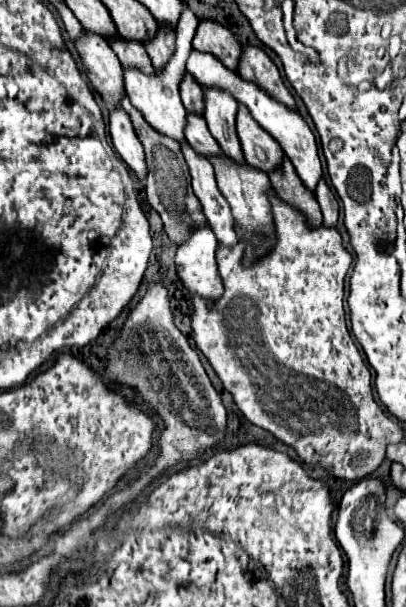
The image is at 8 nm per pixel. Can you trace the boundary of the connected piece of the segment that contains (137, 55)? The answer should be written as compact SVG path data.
M122 37L110 41L116 57L120 59L122 67L130 67L130 69L142 69L142 73L152 73L152 63L150 57L146 53L146 49L136 43L136 41L124 41Z

